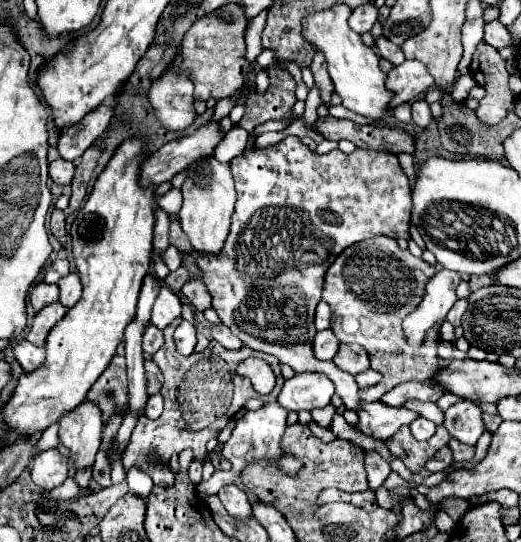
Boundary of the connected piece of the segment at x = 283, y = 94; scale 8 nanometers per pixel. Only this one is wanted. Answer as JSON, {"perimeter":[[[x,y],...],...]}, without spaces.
{"perimeter":[[[267,68],[267,72],[271,78],[269,90],[263,96],[253,92],[245,100],[245,116],[241,118],[239,126],[247,132],[253,132],[259,124],[269,120],[297,120],[293,116],[293,104],[297,102],[297,82],[289,72],[279,68]]]}

